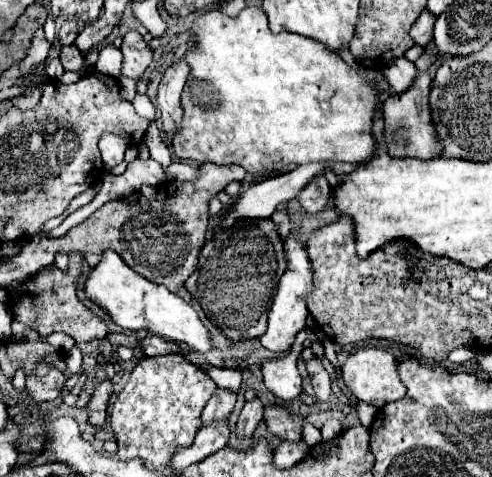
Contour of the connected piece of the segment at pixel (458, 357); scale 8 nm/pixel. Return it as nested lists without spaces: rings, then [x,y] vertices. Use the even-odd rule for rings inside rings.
[[[458,347],[458,349],[454,349],[454,351],[448,355],[448,359],[450,359],[452,363],[466,363],[466,361],[470,361],[474,355],[476,355],[476,353],[474,353],[472,349],[468,349],[468,347]]]

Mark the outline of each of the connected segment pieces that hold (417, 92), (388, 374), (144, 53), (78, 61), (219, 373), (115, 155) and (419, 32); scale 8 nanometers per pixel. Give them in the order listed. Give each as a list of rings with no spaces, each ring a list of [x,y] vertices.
[[[428,71],[418,73],[416,83],[406,89],[406,93],[392,95],[384,101],[384,133],[388,143],[388,153],[392,157],[416,157],[416,159],[434,159],[440,155],[440,141],[434,133],[434,125],[430,119],[430,93],[432,77]]]
[[[374,347],[374,349],[360,349],[360,351],[352,353],[346,359],[346,363],[342,365],[342,379],[356,399],[366,401],[378,409],[382,405],[398,401],[406,395],[406,387],[402,385],[398,371],[396,371],[396,359],[392,353],[388,353],[384,349]]]
[[[128,31],[124,35],[120,51],[124,55],[122,75],[130,77],[130,79],[140,79],[142,73],[148,69],[154,51],[148,47],[148,43],[144,43],[142,35],[136,31]]]
[[[64,45],[60,53],[60,61],[66,71],[80,71],[84,65],[84,55],[76,49],[76,45]]]
[[[204,363],[202,369],[214,379],[214,383],[222,389],[232,389],[232,391],[238,391],[240,389],[240,383],[242,383],[242,371],[240,367],[238,369],[220,369],[220,367],[214,367],[210,363]]]
[[[104,133],[100,137],[100,141],[98,141],[98,147],[100,147],[102,159],[104,159],[104,167],[112,169],[114,165],[124,161],[124,151],[128,147],[128,141],[124,137],[120,137],[120,135]]]
[[[426,9],[420,13],[420,17],[414,21],[412,29],[410,29],[410,37],[414,39],[416,45],[426,47],[432,41],[432,29],[434,29],[434,21],[436,17],[432,13],[428,13]]]

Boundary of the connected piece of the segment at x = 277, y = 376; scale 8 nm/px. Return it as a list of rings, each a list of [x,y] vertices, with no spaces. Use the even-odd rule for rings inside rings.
[[[304,327],[296,336],[288,355],[278,359],[264,359],[260,363],[264,385],[282,401],[292,401],[302,393],[302,377],[296,367],[296,361],[300,357],[306,338],[306,327]]]

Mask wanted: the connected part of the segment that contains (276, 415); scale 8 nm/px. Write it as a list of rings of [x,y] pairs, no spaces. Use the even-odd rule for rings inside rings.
[[[266,405],[264,407],[264,421],[268,425],[268,431],[276,437],[282,437],[282,441],[300,441],[302,437],[302,425],[304,419],[300,419],[298,413],[282,407],[282,405]]]

